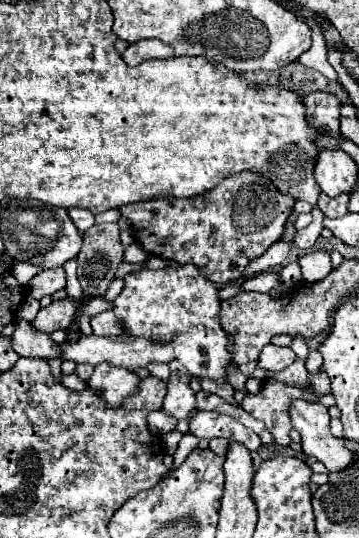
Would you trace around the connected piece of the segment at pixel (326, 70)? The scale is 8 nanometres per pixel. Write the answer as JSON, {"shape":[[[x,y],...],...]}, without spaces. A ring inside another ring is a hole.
{"shape":[[[301,18],[301,20],[311,26],[311,30],[313,30],[313,44],[311,44],[311,48],[299,58],[299,62],[305,64],[305,66],[309,66],[309,68],[319,70],[321,74],[325,74],[325,76],[327,76],[329,80],[333,80],[333,82],[339,82],[337,72],[335,72],[333,66],[327,62],[327,46],[325,46],[325,38],[323,38],[321,26],[319,26],[317,22],[313,22],[313,20],[305,20],[305,18]]]}

